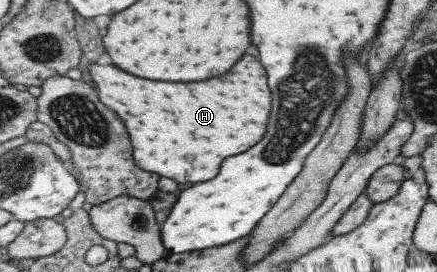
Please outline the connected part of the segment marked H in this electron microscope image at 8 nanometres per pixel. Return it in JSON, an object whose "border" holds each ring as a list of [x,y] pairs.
{"border":[[[244,56],[228,76],[220,76],[216,80],[204,80],[196,84],[172,84],[158,80],[144,80],[132,76],[116,66],[100,66],[96,62],[89,65],[89,73],[98,90],[102,90],[100,98],[112,110],[124,116],[134,148],[136,148],[136,164],[146,172],[156,172],[160,176],[174,178],[182,184],[186,182],[208,182],[218,176],[222,162],[228,156],[242,154],[256,146],[268,132],[268,120],[272,112],[272,92],[268,86],[268,72],[260,60],[254,56]]]}

